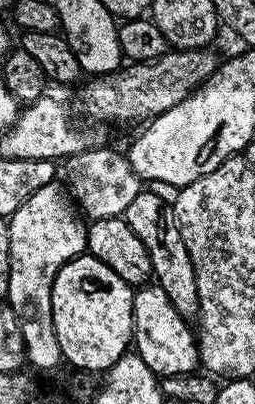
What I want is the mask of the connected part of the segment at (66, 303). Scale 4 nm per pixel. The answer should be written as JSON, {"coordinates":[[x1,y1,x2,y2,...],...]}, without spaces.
{"coordinates":[[82,253,78,258,69,260,57,272,51,289,53,300,53,324,57,332,59,353,76,366,76,371,102,370,107,372,123,354,128,353,133,342,135,325,133,324,133,300,135,295,132,287,128,286,109,264,97,260,92,254]]}

